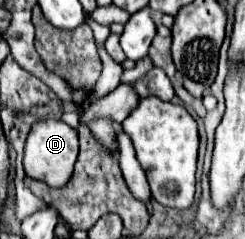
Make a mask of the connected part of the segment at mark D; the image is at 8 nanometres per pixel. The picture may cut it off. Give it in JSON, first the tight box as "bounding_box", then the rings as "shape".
{"bounding_box":[24,119,78,187],"shape":[[[42,119],[42,121],[34,123],[34,127],[30,129],[30,135],[26,139],[26,147],[24,147],[24,169],[26,169],[28,177],[44,181],[50,187],[62,187],[74,171],[76,157],[78,157],[76,129],[72,129],[64,121],[56,121],[56,119]]]}

